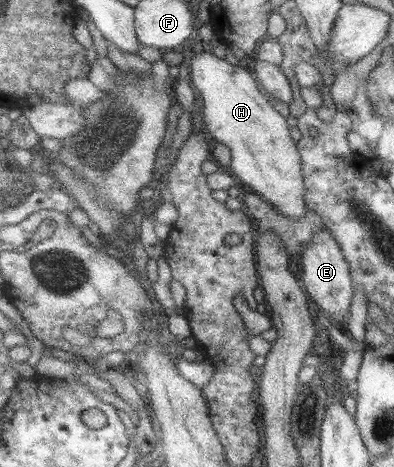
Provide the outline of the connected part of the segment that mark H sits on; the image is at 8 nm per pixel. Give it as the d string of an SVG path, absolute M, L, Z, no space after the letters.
M209 49L192 57L189 69L191 84L202 98L206 131L217 143L231 148L230 169L283 215L291 219L306 218L307 185L298 142L291 137L286 117L271 105L255 73L232 65Z

